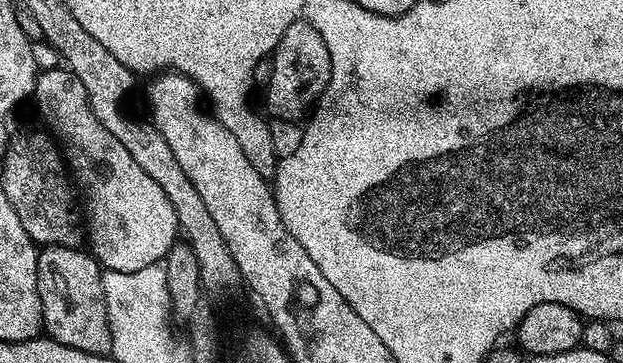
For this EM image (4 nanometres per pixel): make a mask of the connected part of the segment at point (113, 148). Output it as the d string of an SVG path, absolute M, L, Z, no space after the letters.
M66 68L47 70L44 74L42 71L35 79L33 102L39 105L39 114L47 121L46 129L61 147L61 153L70 173L74 175L81 187L81 194L85 199L85 234L89 239L90 253L99 261L100 267L104 271L116 270L138 274L141 268L162 263L172 246L176 245L175 234L180 233L173 204L169 204L169 196L161 192L161 184L156 184L142 170L141 164L133 160L129 148L125 148L125 144L121 144L117 136L113 136L99 123L89 104L85 84L81 84L81 80L77 80L75 73Z

